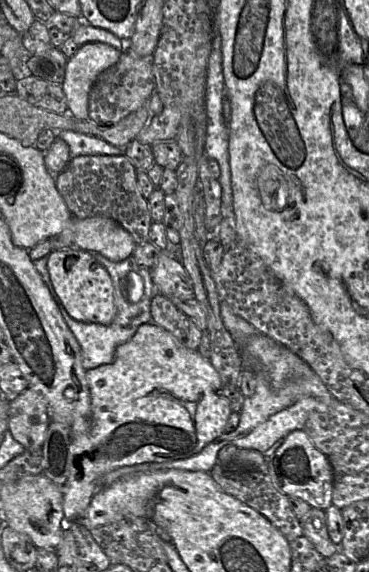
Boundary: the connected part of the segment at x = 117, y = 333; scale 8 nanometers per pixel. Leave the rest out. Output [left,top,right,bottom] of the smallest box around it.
[33,251,157,370]

